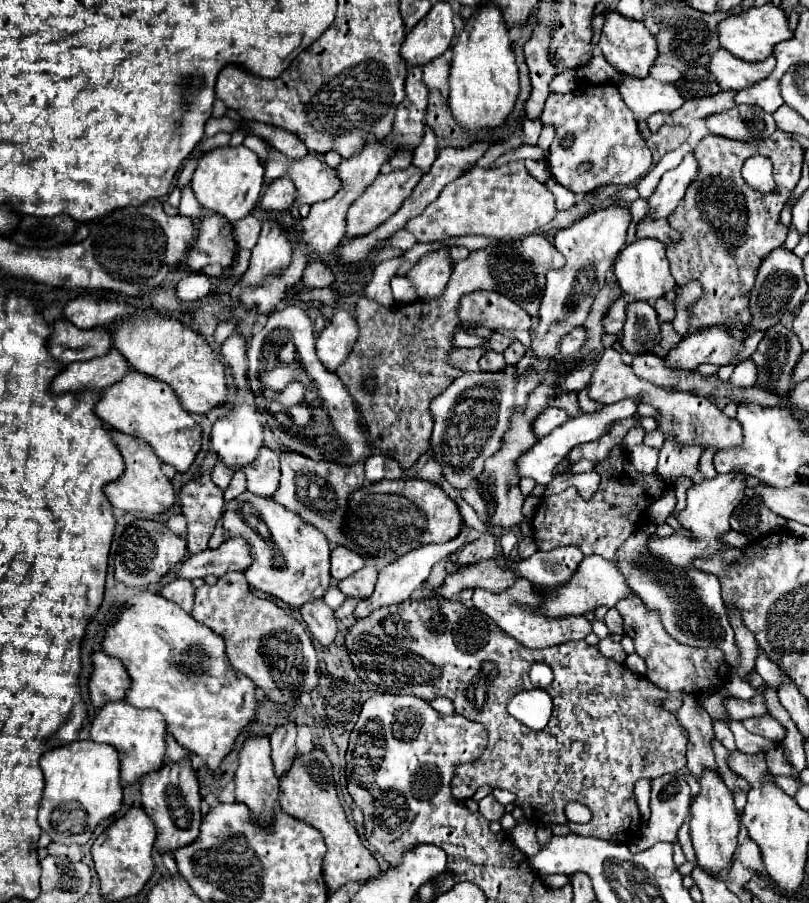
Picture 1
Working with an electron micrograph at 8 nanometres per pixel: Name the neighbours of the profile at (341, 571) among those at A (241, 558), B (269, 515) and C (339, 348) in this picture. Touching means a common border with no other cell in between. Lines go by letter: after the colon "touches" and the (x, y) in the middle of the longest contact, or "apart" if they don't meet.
A: apart
B: touches (329, 564)
C: apart

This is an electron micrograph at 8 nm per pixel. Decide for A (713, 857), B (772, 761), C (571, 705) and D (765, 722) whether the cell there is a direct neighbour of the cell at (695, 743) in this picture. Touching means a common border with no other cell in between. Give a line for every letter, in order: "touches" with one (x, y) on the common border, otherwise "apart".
A: touches (705, 769)
B: apart
C: touches (687, 739)
D: apart

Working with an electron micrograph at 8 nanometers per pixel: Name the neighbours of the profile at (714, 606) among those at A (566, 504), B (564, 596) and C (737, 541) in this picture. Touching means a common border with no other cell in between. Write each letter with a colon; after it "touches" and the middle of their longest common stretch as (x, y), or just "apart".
A: touches (624, 542)
B: touches (623, 575)
C: apart

